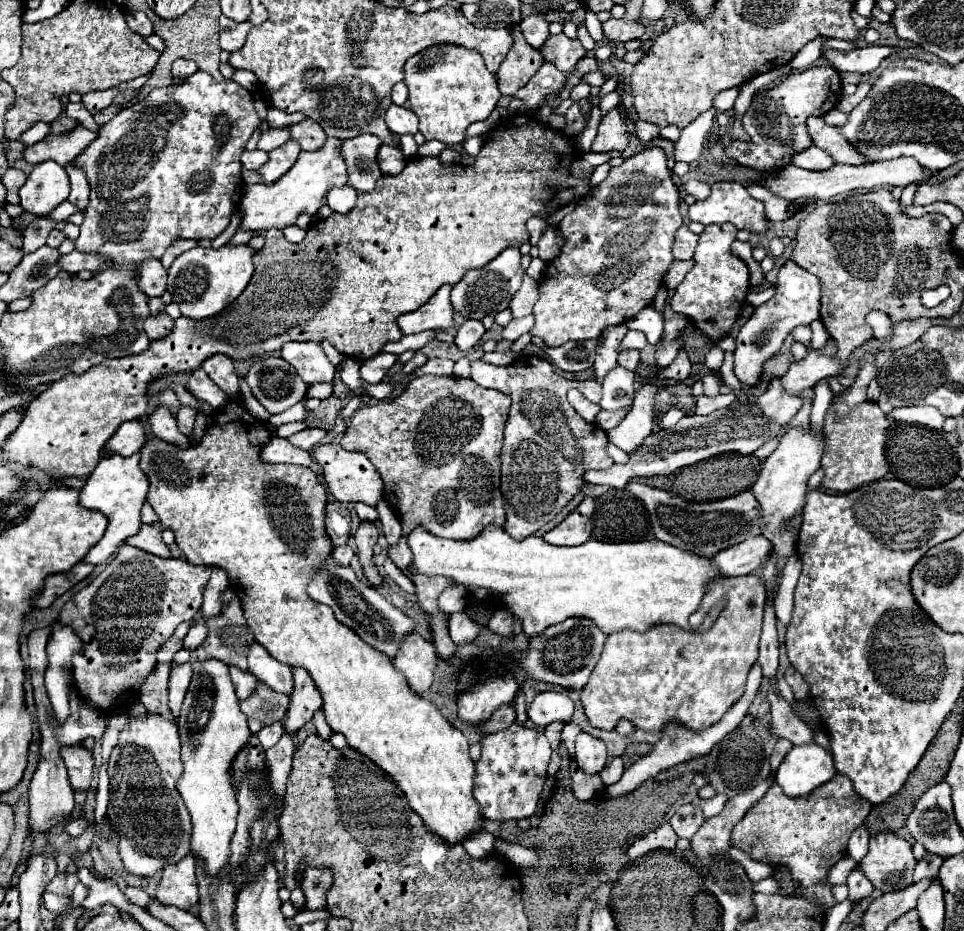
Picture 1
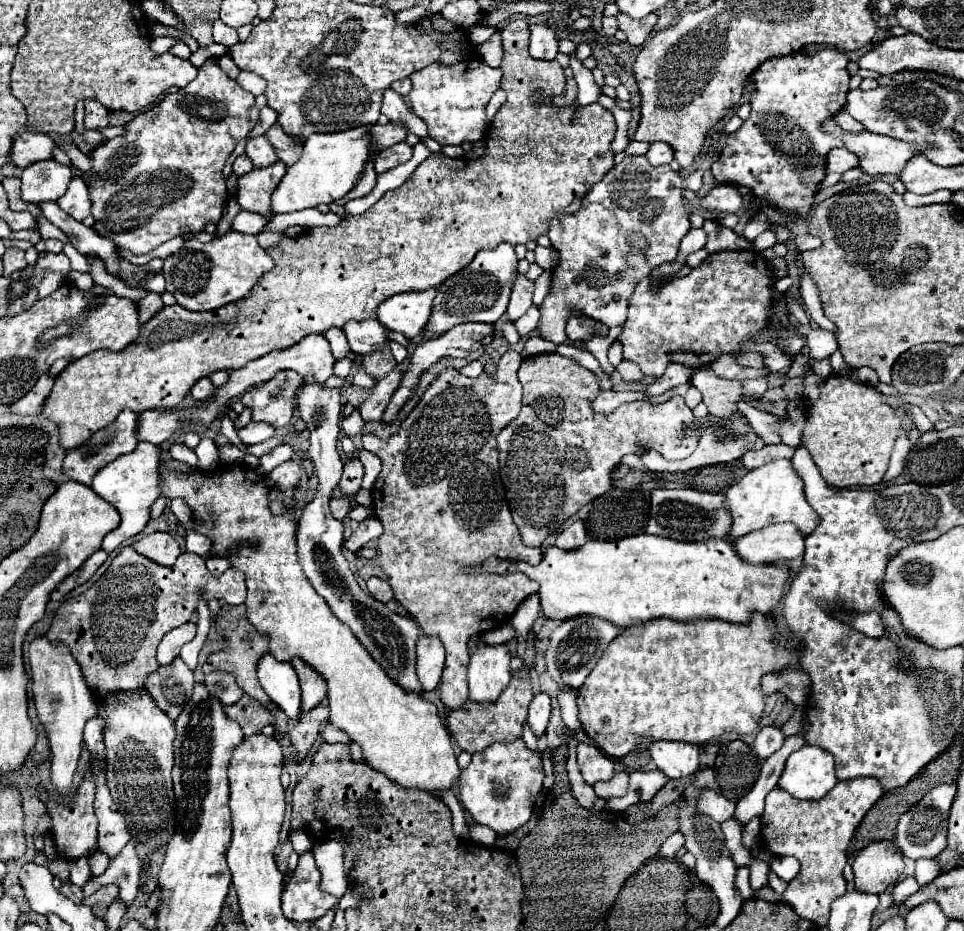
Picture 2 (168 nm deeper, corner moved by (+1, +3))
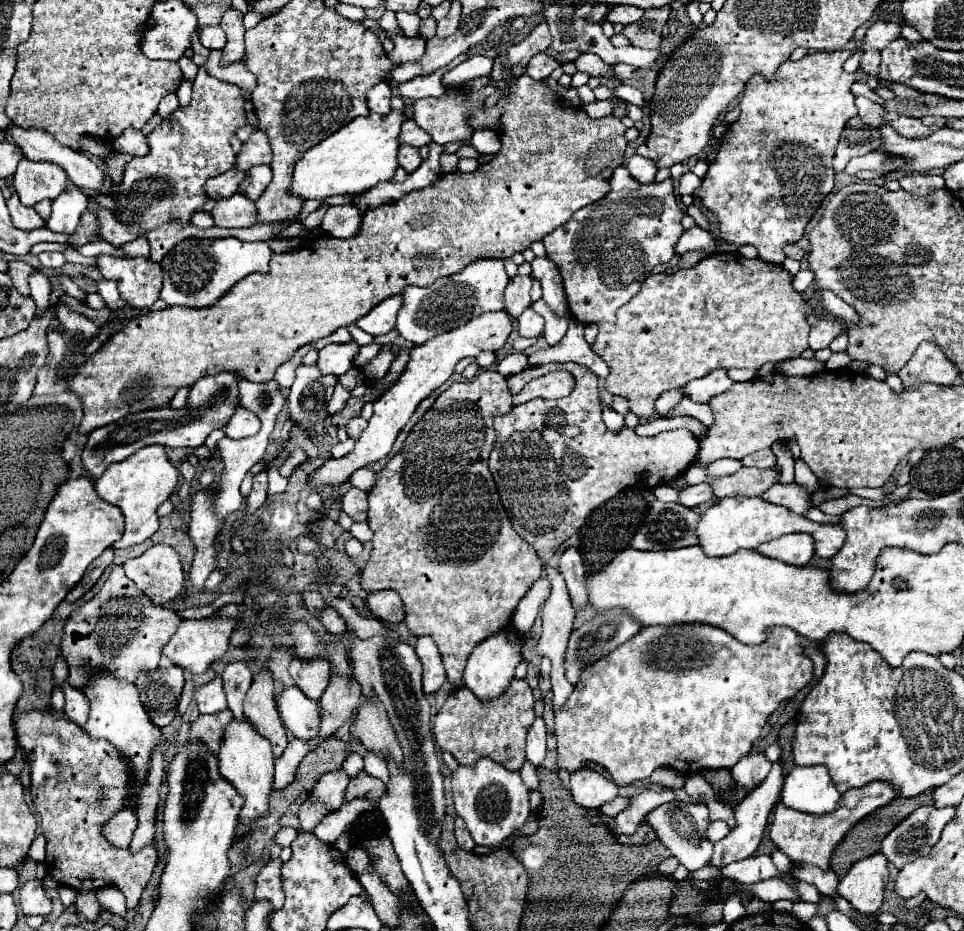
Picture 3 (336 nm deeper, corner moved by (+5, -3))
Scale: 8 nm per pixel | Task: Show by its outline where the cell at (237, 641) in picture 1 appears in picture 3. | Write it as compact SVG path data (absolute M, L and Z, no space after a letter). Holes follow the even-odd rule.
M264 670L258 674L258 678L252 682L246 700L244 700L244 714L254 724L254 728L270 740L274 758L280 758L286 748L286 730L284 724L276 712L274 702L274 686L270 678L270 670Z

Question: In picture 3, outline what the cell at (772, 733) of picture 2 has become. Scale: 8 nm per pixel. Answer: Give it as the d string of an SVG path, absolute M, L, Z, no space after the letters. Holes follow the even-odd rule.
M748 754L740 758L740 762L730 770L734 786L752 792L756 786L760 786L766 780L770 766L772 764L764 758L764 754L752 754L752 756Z

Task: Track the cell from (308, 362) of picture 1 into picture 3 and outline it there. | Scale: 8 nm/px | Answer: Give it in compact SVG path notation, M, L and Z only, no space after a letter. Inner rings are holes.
M350 340L346 344L330 344L320 350L318 368L324 374L328 372L328 374L342 376L344 372L348 372L354 366L358 352L360 352L360 344L354 340Z

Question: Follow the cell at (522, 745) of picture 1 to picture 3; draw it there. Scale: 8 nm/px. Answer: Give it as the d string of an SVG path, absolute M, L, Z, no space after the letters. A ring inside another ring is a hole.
M482 758L474 766L458 766L452 772L452 798L456 812L466 822L472 840L480 846L498 846L522 828L530 814L528 792L530 790L522 784L520 774L508 772L490 758Z

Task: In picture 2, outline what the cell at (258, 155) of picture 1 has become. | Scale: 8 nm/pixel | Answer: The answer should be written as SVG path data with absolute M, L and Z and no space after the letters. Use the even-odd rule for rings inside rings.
M240 154L240 156L234 160L232 170L234 170L234 174L238 174L238 176L246 174L246 172L252 170L252 160L250 160L246 154Z

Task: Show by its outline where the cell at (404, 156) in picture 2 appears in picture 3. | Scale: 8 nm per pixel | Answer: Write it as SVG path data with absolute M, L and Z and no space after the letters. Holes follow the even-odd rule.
M404 144L402 150L400 150L400 154L398 154L398 162L400 162L400 166L402 166L408 174L414 172L414 170L420 166L420 162L422 162L418 148Z

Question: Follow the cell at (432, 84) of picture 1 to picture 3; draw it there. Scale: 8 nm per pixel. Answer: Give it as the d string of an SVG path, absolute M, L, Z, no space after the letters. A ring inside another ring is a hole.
M492 82L486 88L482 88L480 92L474 92L472 96L464 96L462 88L452 88L452 90L446 90L446 98L422 98L422 100L416 100L414 106L412 106L412 118L438 144L448 144L448 142L456 142L456 140L468 142L470 136L472 136L472 128L466 124L468 112L482 106L482 102L486 98L486 92L494 92Z

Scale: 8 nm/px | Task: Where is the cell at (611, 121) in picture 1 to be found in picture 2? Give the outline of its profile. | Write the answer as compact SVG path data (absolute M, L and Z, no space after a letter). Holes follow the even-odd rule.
M512 20L504 26L502 30L502 44L504 44L504 60L500 64L502 70L502 82L500 88L508 94L508 100L504 102L504 106L498 110L498 114L494 116L494 120L490 122L488 134L486 134L486 152L484 156L476 158L476 160L462 160L462 158L448 158L444 154L430 154L414 172L412 176L396 190L388 190L372 208L368 208L364 214L360 216L352 216L342 220L338 226L334 228L308 228L304 230L298 238L282 238L280 244L268 248L266 252L270 254L270 258L274 260L274 268L270 272L266 272L262 276L262 280L258 284L254 284L254 288L250 290L248 298L244 296L240 302L234 304L226 304L226 308L218 308L218 312L190 312L186 308L182 308L180 304L174 306L166 306L162 312L158 312L150 322L142 324L142 332L140 338L130 344L130 348L124 348L122 352L106 352L106 350L98 350L92 354L86 354L74 362L70 362L54 380L54 388L48 394L48 398L44 400L40 414L52 422L56 422L58 432L60 432L60 446L64 450L74 450L82 444L86 444L94 432L106 428L108 424L112 424L116 420L116 416L130 408L132 412L144 412L144 410L172 410L174 406L178 406L182 402L182 398L190 392L190 388L194 386L194 382L198 378L210 376L216 370L232 370L232 368L242 368L248 362L272 352L272 350L284 350L288 346L294 346L296 342L300 342L304 336L308 334L324 334L326 330L334 328L344 328L346 322L350 320L374 320L376 318L376 310L378 306L388 300L394 294L402 294L402 292L422 292L428 288L438 288L442 284L442 280L448 280L452 274L460 272L462 268L466 268L466 264L470 264L470 260L480 252L480 250L492 250L502 242L508 244L526 244L528 240L536 240L540 234L548 232L548 224L552 218L556 218L558 214L570 214L574 212L574 204L580 204L580 198L592 188L592 184L596 184L598 180L602 180L602 176L614 166L614 154L610 150L610 144L614 140L616 134L616 120L612 116L610 110L606 110L604 106L600 106L598 102L594 102L592 106L580 108L578 112L574 110L574 106L556 106L552 102L554 94L562 94L564 92L564 74L562 68L556 60L536 60L528 54L528 22L526 20ZM534 90L542 90L546 94L544 104L540 108L534 106L534 102L530 100L530 94Z

